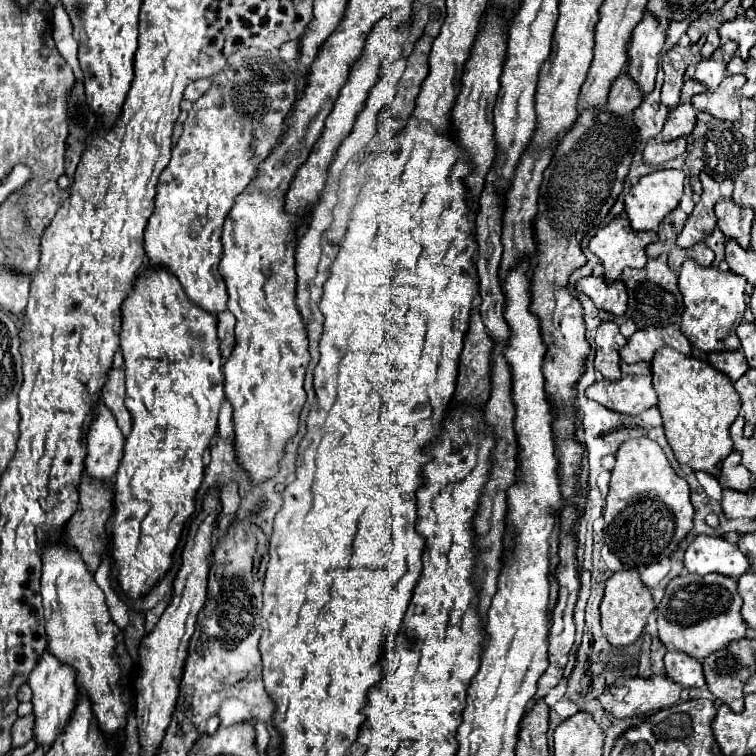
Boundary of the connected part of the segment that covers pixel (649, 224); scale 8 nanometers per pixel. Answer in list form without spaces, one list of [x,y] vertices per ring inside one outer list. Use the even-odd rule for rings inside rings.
[[[656,170],[642,176],[626,194],[626,214],[634,230],[656,230],[682,198],[684,172]]]

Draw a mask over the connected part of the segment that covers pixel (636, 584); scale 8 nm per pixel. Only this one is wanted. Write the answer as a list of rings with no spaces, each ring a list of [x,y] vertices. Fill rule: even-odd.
[[[620,570],[614,572],[608,582],[606,582],[606,592],[604,592],[604,600],[600,604],[600,614],[602,614],[602,632],[608,638],[608,642],[612,646],[628,646],[634,644],[644,626],[648,616],[654,610],[654,600],[648,592],[648,588],[640,582],[640,576],[636,570]]]

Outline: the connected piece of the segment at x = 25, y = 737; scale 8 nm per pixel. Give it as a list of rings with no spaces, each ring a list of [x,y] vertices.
[[[32,714],[18,718],[12,726],[12,748],[24,746],[26,742],[32,740]]]

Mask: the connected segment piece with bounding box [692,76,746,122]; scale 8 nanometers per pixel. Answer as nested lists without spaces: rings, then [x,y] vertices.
[[[726,76],[714,92],[702,92],[692,98],[696,110],[708,112],[720,120],[740,120],[740,88],[744,86],[744,76]]]

